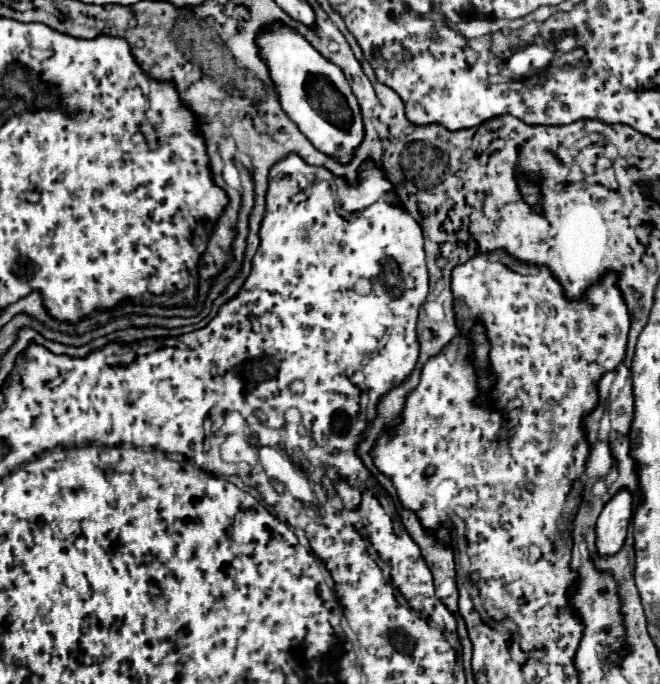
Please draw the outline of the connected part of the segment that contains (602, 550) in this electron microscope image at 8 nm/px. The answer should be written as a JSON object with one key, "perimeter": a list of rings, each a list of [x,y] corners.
{"perimeter":[[[627,490],[617,492],[605,504],[595,526],[597,550],[601,556],[613,556],[623,548],[631,514],[631,494]]]}

